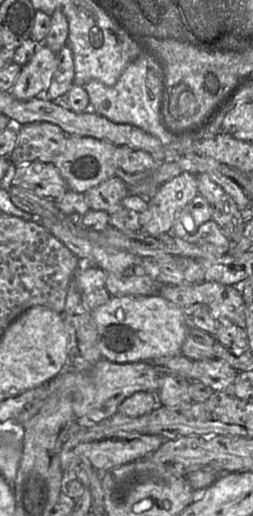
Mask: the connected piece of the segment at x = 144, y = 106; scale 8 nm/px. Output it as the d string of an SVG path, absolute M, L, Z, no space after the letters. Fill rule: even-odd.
M140 53L139 56L125 68L115 85L107 86L97 80L90 80L84 85L84 89L90 99L90 108L87 112L94 112L114 123L139 127L150 135L158 138L164 146L170 146L173 139L177 139L177 136L169 134L162 124L161 110L164 92L164 70L158 59Z

